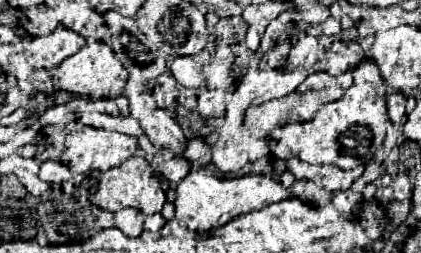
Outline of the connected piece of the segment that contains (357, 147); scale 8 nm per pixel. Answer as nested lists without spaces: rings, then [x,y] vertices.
[[[364,60],[354,68],[354,82],[336,102],[326,104],[310,122],[286,124],[268,140],[268,150],[278,160],[286,162],[294,156],[310,164],[334,164],[338,168],[354,168],[374,160],[384,134],[392,128],[386,108],[386,82],[382,70],[372,60]]]

